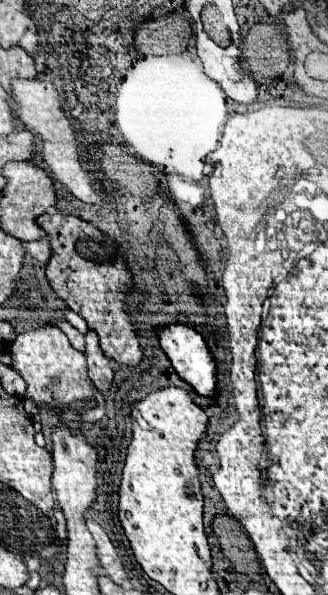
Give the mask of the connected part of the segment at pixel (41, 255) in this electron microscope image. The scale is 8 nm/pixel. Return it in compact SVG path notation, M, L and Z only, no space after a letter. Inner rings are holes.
M42 238L42 240L34 240L34 242L24 242L22 244L26 248L26 254L30 258L34 258L36 262L40 264L46 264L48 258L50 258L50 244L48 244L48 238Z

